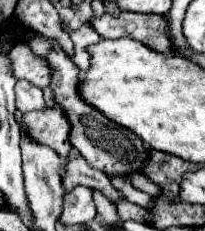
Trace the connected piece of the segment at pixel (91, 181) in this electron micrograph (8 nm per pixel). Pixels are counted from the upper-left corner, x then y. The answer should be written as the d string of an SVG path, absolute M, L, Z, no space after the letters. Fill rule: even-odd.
M83 157L71 159L65 165L65 173L63 173L65 191L69 191L75 185L85 185L85 187L91 187L91 189L99 189L113 203L117 203L121 199L121 193L117 189L113 189L113 185L109 183L109 177L103 171L97 171L95 167L89 167L89 163Z

